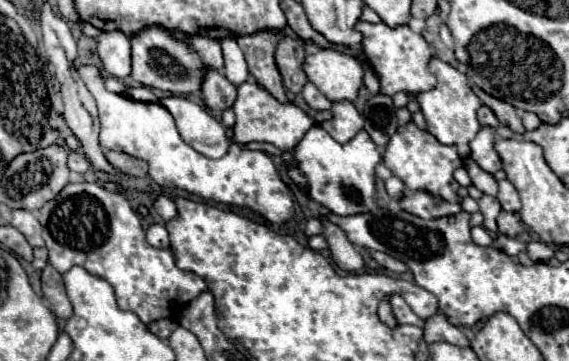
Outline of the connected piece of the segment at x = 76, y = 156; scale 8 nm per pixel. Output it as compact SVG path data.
M70 151L70 157L68 157L68 167L72 171L78 171L78 173L86 173L86 169L90 167L86 155L82 151Z

